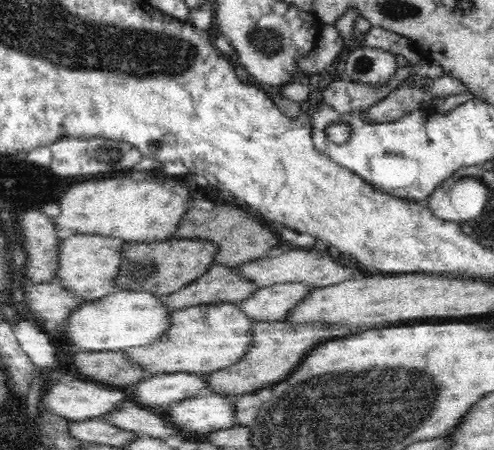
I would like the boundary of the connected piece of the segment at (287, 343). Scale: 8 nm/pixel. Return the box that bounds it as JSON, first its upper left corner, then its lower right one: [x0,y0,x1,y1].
[206,320,340,395]

